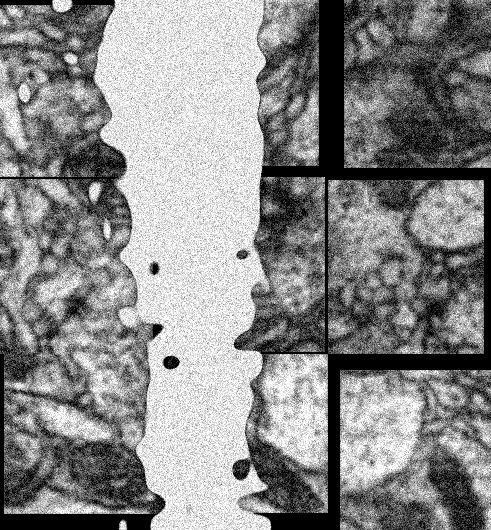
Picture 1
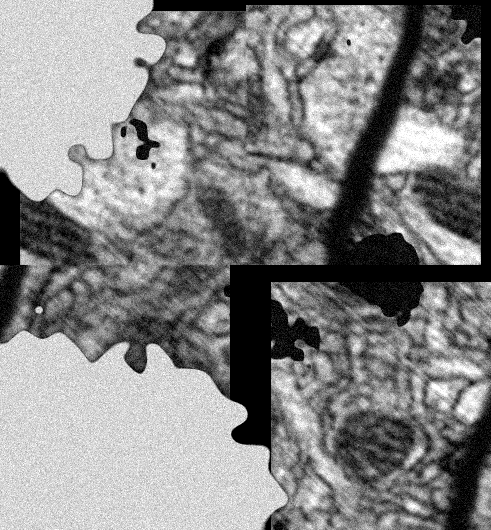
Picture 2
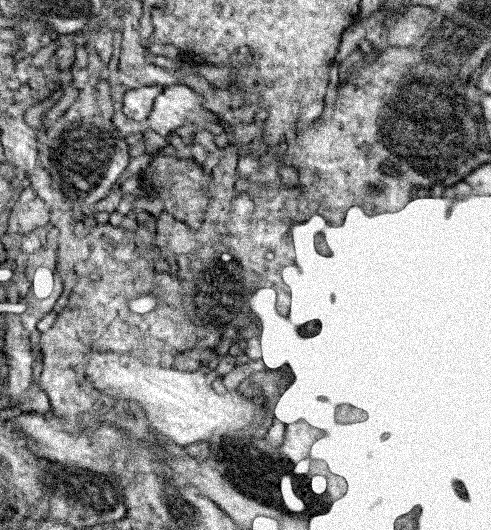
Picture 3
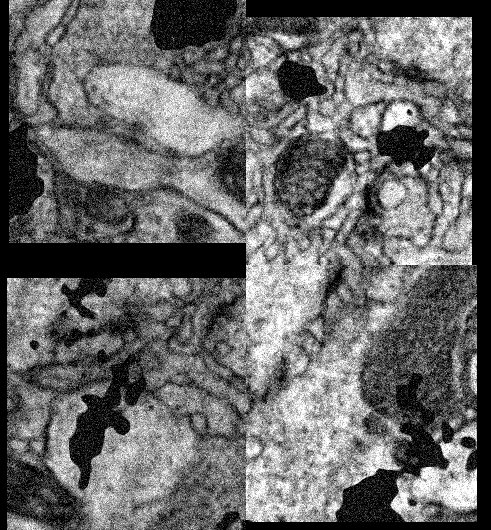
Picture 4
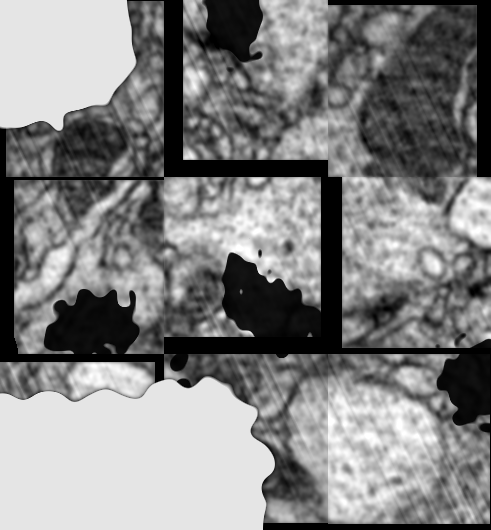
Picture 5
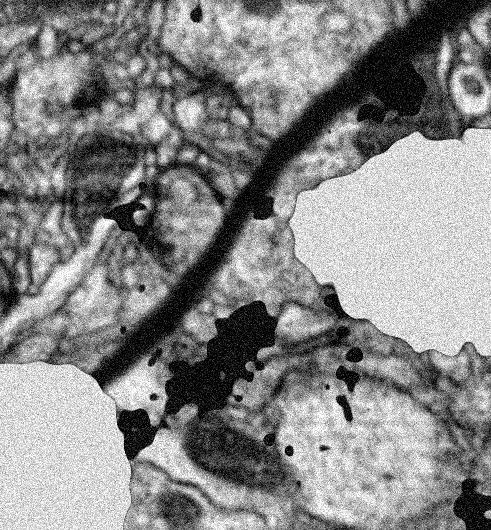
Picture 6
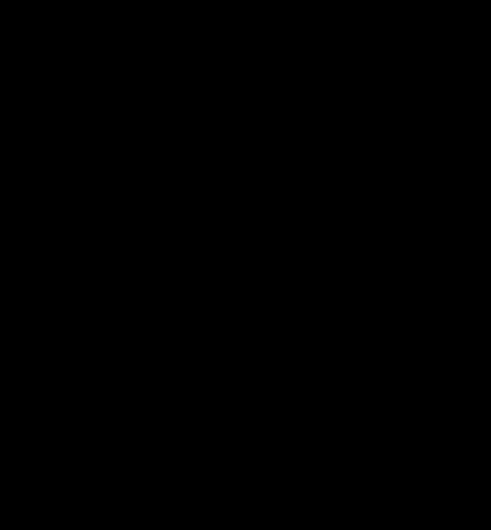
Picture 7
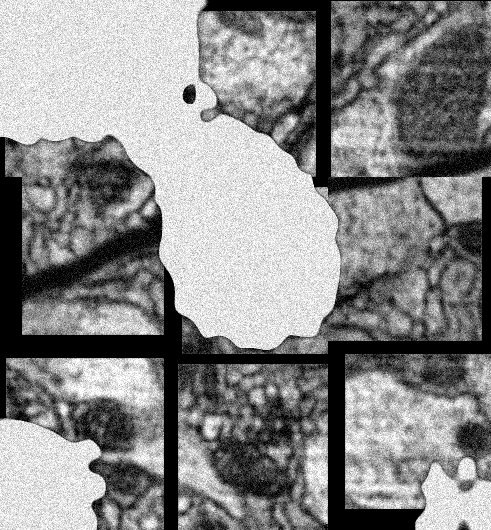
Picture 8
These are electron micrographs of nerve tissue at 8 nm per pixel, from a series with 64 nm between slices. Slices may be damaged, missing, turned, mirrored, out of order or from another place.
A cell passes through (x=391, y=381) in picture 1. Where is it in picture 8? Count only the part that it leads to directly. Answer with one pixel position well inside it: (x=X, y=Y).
(x=415, y=459)

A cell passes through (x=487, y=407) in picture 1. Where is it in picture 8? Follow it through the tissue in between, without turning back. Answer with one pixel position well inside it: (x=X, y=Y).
(x=395, y=322)

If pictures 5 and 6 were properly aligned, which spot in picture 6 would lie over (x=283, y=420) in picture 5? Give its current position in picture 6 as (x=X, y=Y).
(x=268, y=412)

